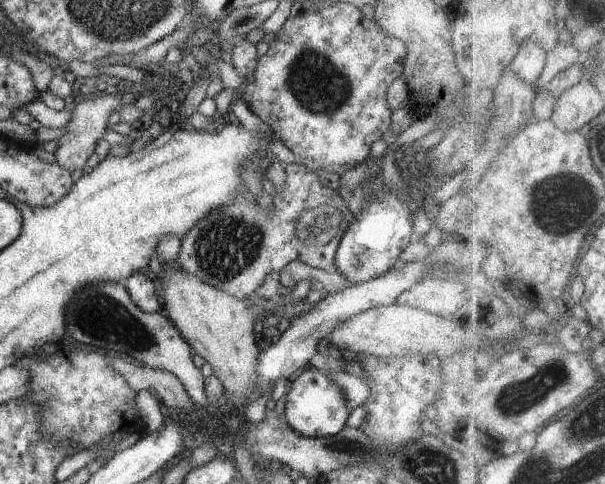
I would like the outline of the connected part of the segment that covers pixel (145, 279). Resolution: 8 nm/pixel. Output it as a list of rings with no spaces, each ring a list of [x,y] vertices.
[[[137,272],[124,285],[133,303],[147,314],[162,311],[160,288],[147,272]]]

